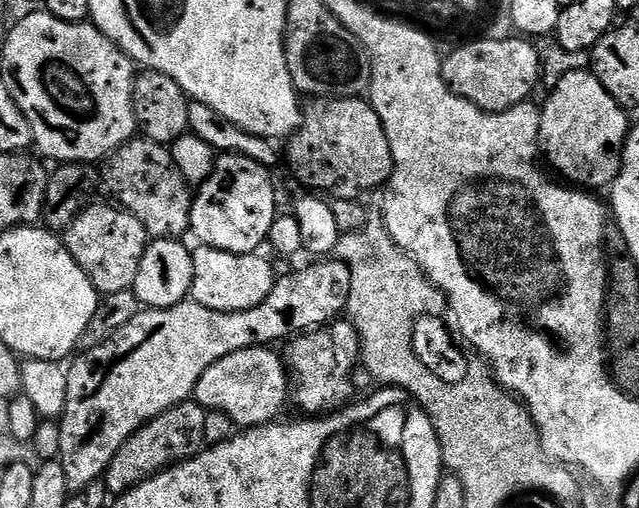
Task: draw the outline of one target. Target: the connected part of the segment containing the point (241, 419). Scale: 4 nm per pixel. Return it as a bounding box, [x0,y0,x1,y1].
[193,347,289,430]

